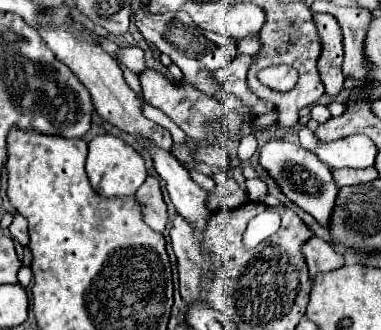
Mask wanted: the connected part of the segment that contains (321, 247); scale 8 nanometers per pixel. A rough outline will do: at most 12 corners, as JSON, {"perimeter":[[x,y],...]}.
{"perimeter":[[313,236],[303,246],[311,278],[343,266],[343,254]]}

